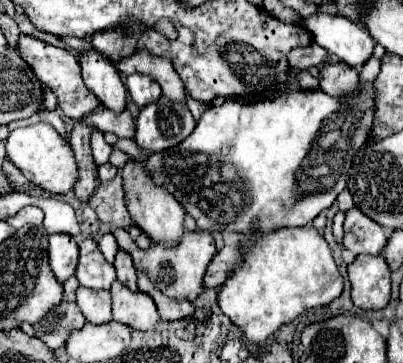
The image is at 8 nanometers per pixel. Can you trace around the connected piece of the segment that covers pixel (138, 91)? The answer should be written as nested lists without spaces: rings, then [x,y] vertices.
[[[129,76],[127,78],[127,90],[139,108],[155,102],[161,96],[159,84],[149,76]]]

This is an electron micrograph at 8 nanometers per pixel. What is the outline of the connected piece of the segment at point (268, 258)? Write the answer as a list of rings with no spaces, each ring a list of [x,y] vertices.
[[[281,228],[269,236],[257,236],[247,248],[239,270],[223,284],[219,292],[221,312],[243,332],[253,346],[263,344],[281,326],[291,324],[311,308],[327,306],[343,292],[343,276],[333,260],[325,238],[313,228]]]

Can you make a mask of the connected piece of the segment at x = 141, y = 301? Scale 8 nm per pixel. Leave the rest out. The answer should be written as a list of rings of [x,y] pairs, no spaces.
[[[113,282],[111,286],[113,296],[113,318],[133,330],[149,332],[159,322],[159,312],[155,308],[155,302],[143,294],[143,292],[129,292],[119,282]]]

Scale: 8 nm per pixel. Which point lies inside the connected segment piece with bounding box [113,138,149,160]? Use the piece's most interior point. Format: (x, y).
(125, 145)

